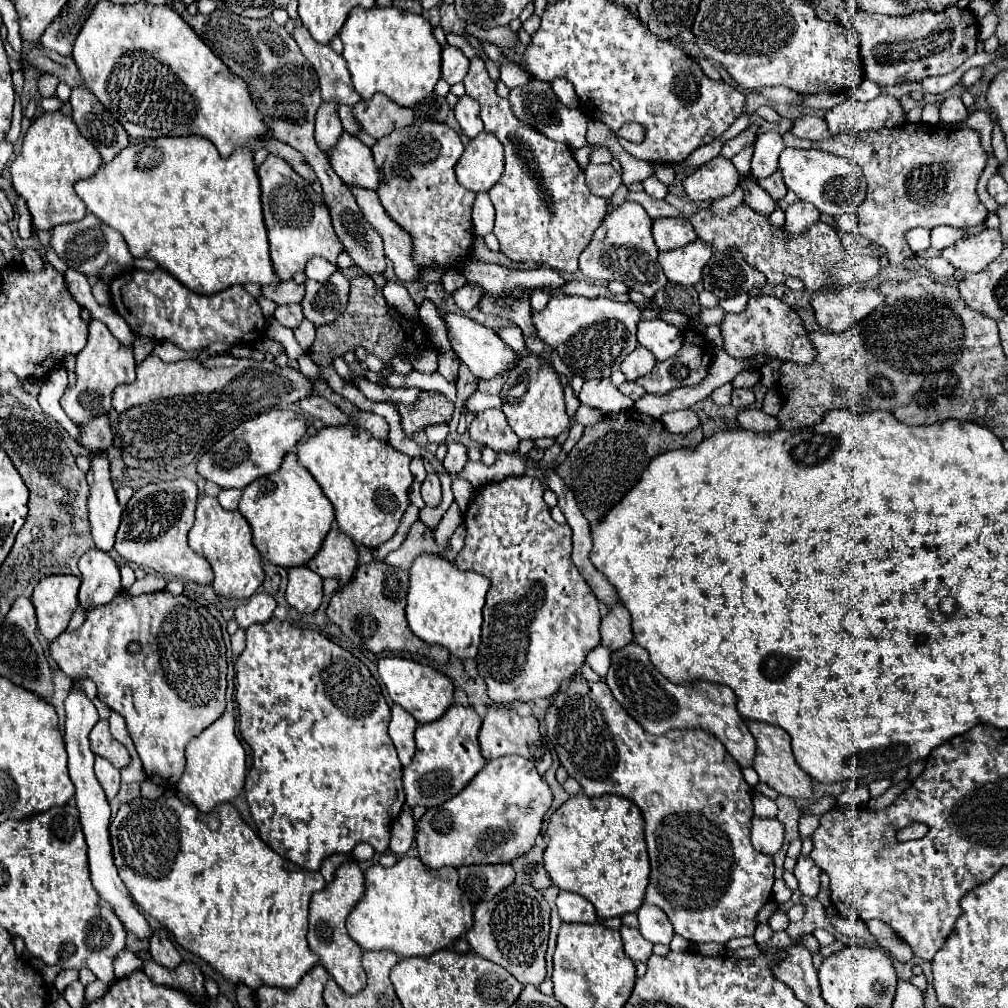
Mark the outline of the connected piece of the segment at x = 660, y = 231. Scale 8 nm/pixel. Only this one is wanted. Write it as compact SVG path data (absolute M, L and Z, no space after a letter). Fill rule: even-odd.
M663 217L653 221L653 237L659 251L685 247L697 239L693 225L681 217Z

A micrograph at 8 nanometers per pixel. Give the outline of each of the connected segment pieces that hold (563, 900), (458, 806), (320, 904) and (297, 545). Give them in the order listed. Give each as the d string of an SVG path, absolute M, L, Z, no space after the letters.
M559 891L557 897L557 911L559 917L567 923L595 923L595 907L585 901L581 895L571 893L571 891Z
M505 755L485 763L485 767L469 781L469 787L461 795L449 799L441 807L427 809L427 813L417 821L417 847L419 857L427 867L461 867L461 865L489 865L489 863L511 863L521 853L527 853L537 837L541 835L543 817L553 801L551 789L545 779L537 773L533 763L519 755Z
M347 861L339 865L333 881L327 883L323 891L317 891L311 897L311 909L309 909L309 933L307 933L309 949L319 957L321 965L329 971L329 975L333 975L335 983L349 995L359 993L367 983L365 971L361 967L363 951L345 931L347 913L355 907L361 895L363 895L363 873L355 861Z
M295 453L285 455L279 471L255 479L243 489L239 511L251 525L253 545L257 547L261 557L285 569L307 565L321 549L335 521L331 501L323 495L313 475L309 475L309 471L297 461Z

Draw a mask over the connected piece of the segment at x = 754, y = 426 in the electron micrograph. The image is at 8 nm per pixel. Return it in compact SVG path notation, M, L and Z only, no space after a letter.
M741 411L737 415L737 421L743 429L751 429L751 431L777 431L779 429L777 417L767 415L765 411Z

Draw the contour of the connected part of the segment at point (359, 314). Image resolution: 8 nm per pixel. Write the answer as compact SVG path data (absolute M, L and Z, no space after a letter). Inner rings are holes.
M369 275L351 279L351 295L345 313L341 313L339 319L335 319L333 323L317 327L317 337L309 349L309 355L315 363L327 365L333 361L333 357L339 357L345 351L353 351L357 345L363 345L369 353L381 355L385 363L389 363L389 359L395 355L417 355L431 347L423 325L419 321L407 321L393 307L389 307L383 295L375 289ZM381 347L387 347L385 353L381 351Z

